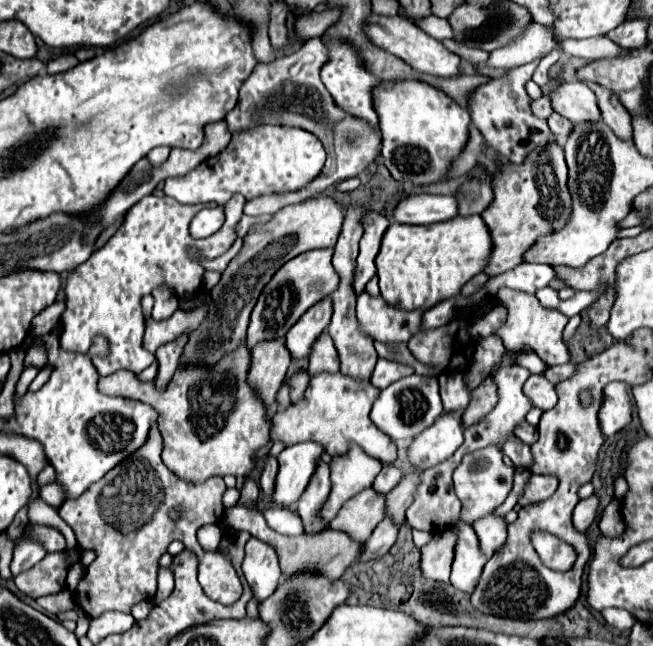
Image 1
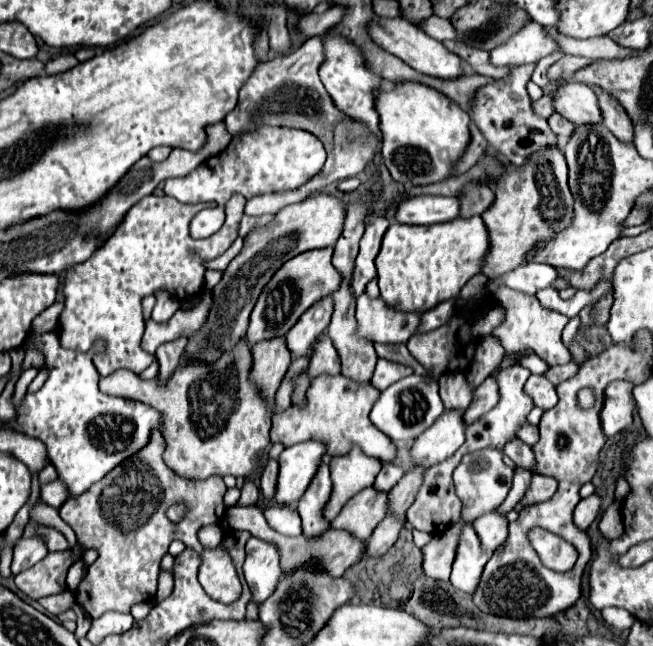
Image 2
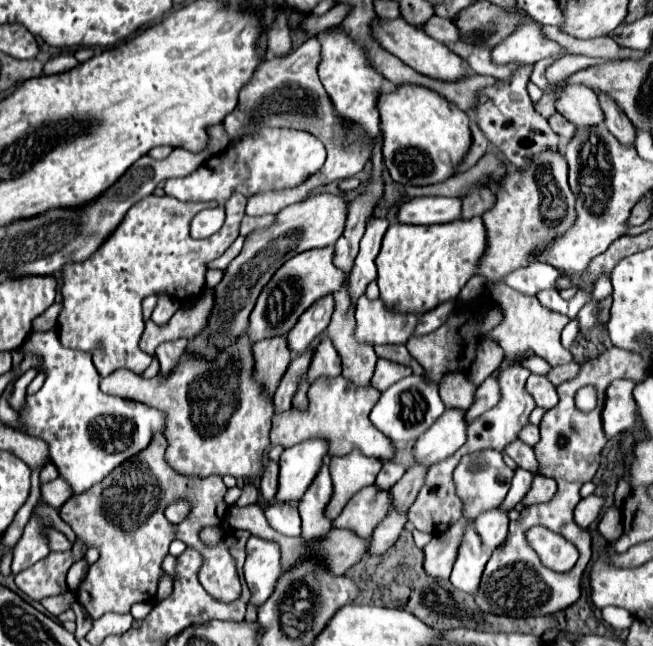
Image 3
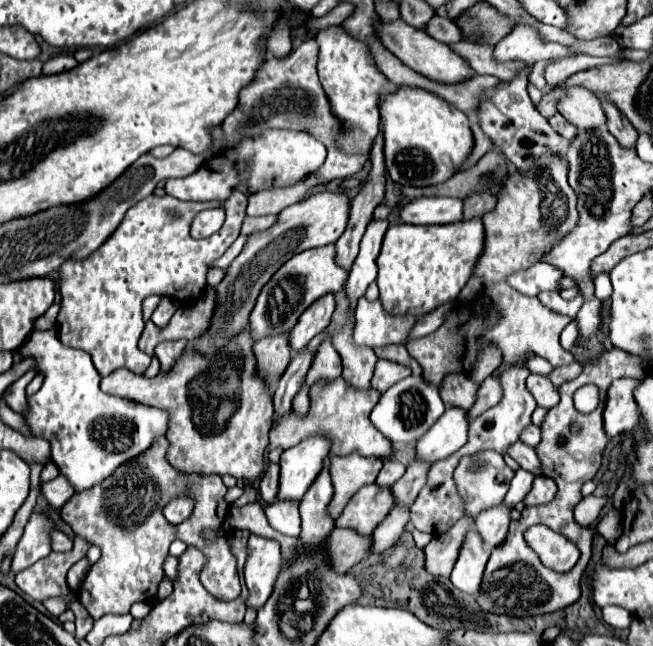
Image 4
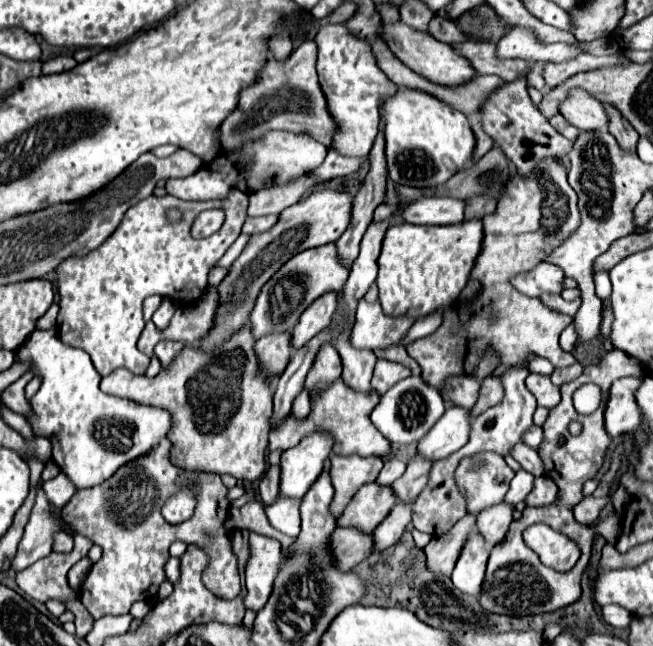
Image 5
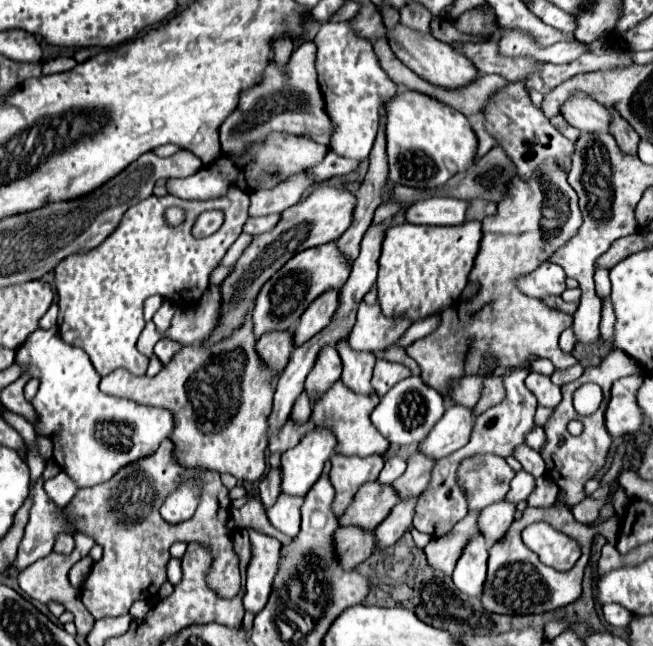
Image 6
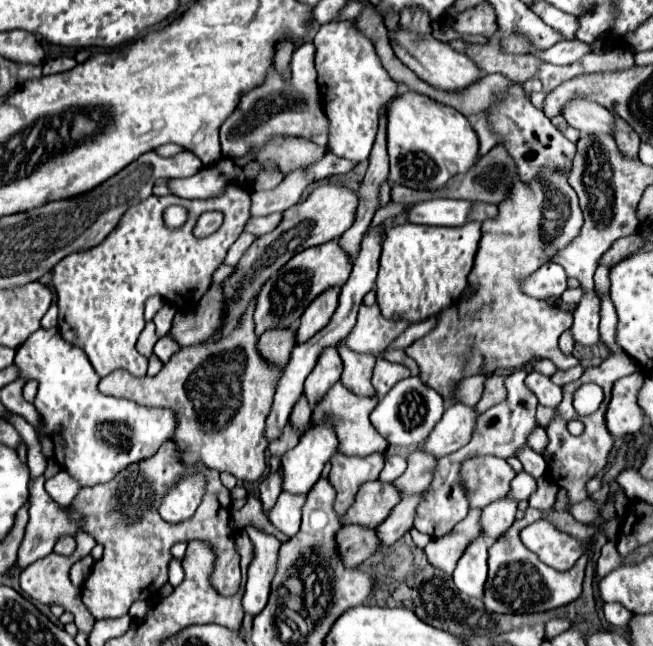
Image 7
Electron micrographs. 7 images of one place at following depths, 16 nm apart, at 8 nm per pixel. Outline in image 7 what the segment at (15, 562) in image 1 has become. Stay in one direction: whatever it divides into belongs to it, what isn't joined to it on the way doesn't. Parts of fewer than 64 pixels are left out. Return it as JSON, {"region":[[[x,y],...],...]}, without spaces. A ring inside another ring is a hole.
{"region":[[[41,475],[36,478],[36,480],[30,482],[30,502],[32,502],[32,506],[30,506],[30,522],[28,522],[28,526],[26,526],[26,534],[24,534],[24,540],[22,540],[20,548],[18,548],[18,558],[16,558],[16,564],[14,564],[14,566],[18,566],[20,570],[26,568],[28,564],[32,564],[32,562],[48,556],[48,554],[52,552],[58,536],[62,536],[62,534],[74,536],[74,534],[80,532],[80,520],[82,520],[82,516],[72,514],[72,512],[68,512],[66,508],[60,508],[60,506],[46,494],[44,488],[45,481],[46,479]]]}

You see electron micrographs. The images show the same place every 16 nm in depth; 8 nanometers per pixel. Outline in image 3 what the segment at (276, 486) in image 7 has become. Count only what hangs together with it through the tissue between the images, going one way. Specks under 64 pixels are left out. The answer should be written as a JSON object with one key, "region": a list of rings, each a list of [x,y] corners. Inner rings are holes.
{"region":[[[268,460],[266,468],[262,472],[262,480],[260,480],[260,494],[262,494],[262,498],[272,502],[274,494],[276,494],[276,486],[278,486],[278,462]]]}

